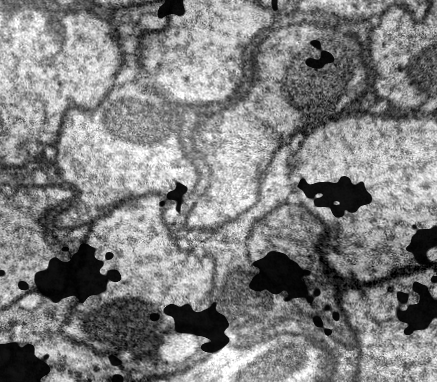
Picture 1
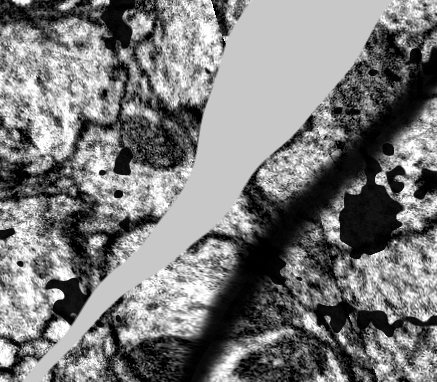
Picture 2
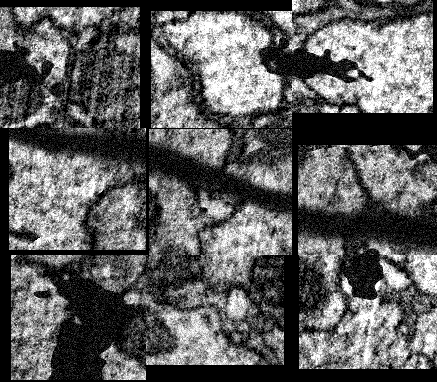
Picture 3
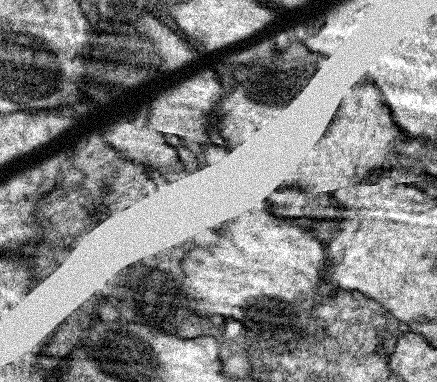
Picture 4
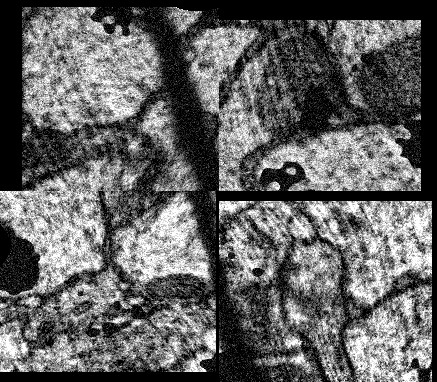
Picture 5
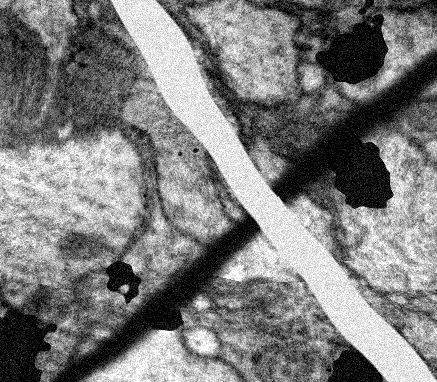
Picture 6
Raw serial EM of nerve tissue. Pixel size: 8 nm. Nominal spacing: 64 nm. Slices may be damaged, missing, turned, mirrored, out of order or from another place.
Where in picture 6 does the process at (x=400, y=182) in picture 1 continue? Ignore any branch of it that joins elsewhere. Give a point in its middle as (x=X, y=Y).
(x=28, y=212)

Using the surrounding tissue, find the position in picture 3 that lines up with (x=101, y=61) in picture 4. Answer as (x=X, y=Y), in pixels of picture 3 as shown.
(x=78, y=81)

